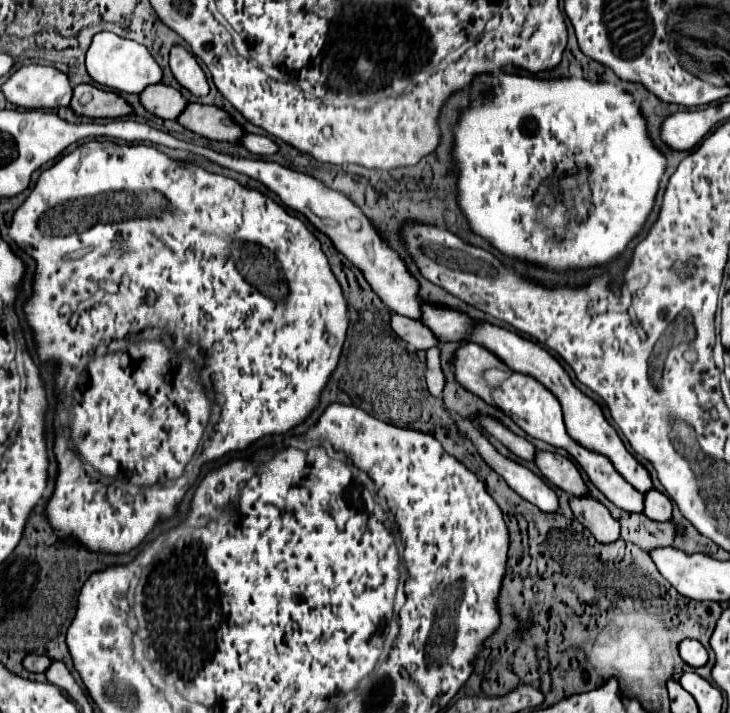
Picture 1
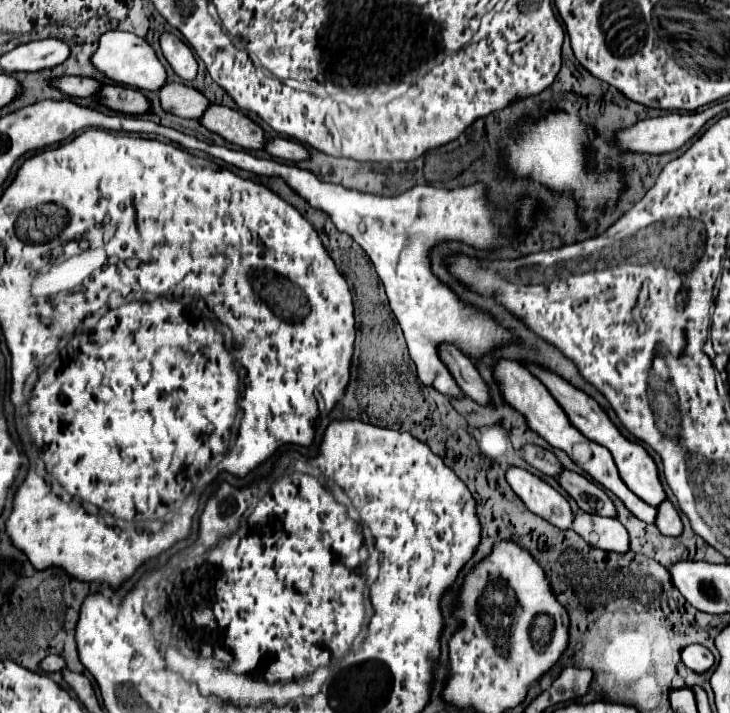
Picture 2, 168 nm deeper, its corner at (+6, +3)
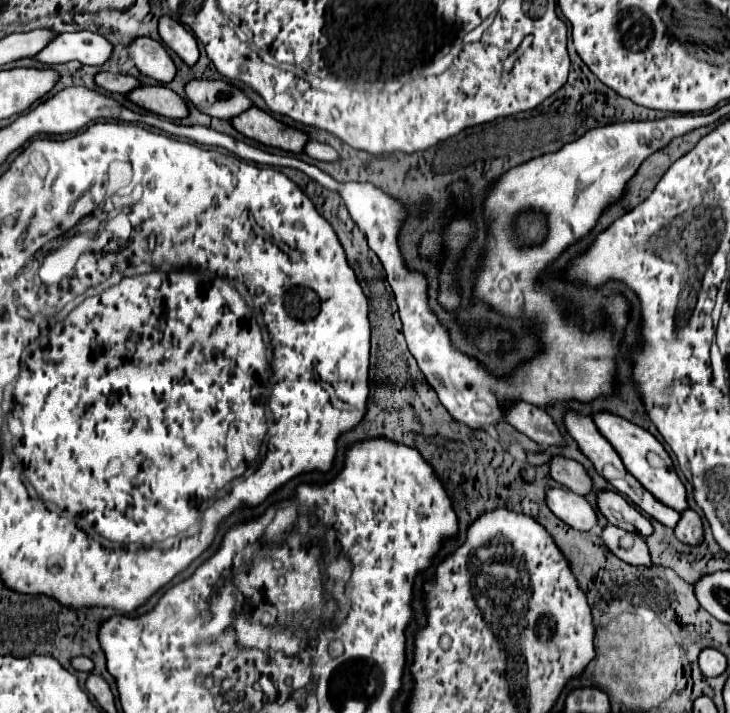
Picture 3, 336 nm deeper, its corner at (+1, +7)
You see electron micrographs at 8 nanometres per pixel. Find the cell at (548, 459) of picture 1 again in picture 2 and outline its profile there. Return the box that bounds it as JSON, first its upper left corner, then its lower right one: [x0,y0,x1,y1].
[556,469,616,517]

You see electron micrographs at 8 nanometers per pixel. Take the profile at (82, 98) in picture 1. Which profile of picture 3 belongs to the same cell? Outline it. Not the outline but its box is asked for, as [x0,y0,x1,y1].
[129,87,189,119]

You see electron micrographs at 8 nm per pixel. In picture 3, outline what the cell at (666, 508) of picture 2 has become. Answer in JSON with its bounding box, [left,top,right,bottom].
[675,509,703,545]

